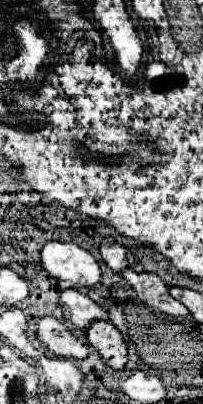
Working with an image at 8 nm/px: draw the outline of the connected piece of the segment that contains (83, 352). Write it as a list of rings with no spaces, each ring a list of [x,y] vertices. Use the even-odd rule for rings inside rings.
[[[45,316],[37,322],[37,336],[55,356],[71,360],[83,360],[89,356],[87,344],[81,342],[65,322],[53,316]]]

